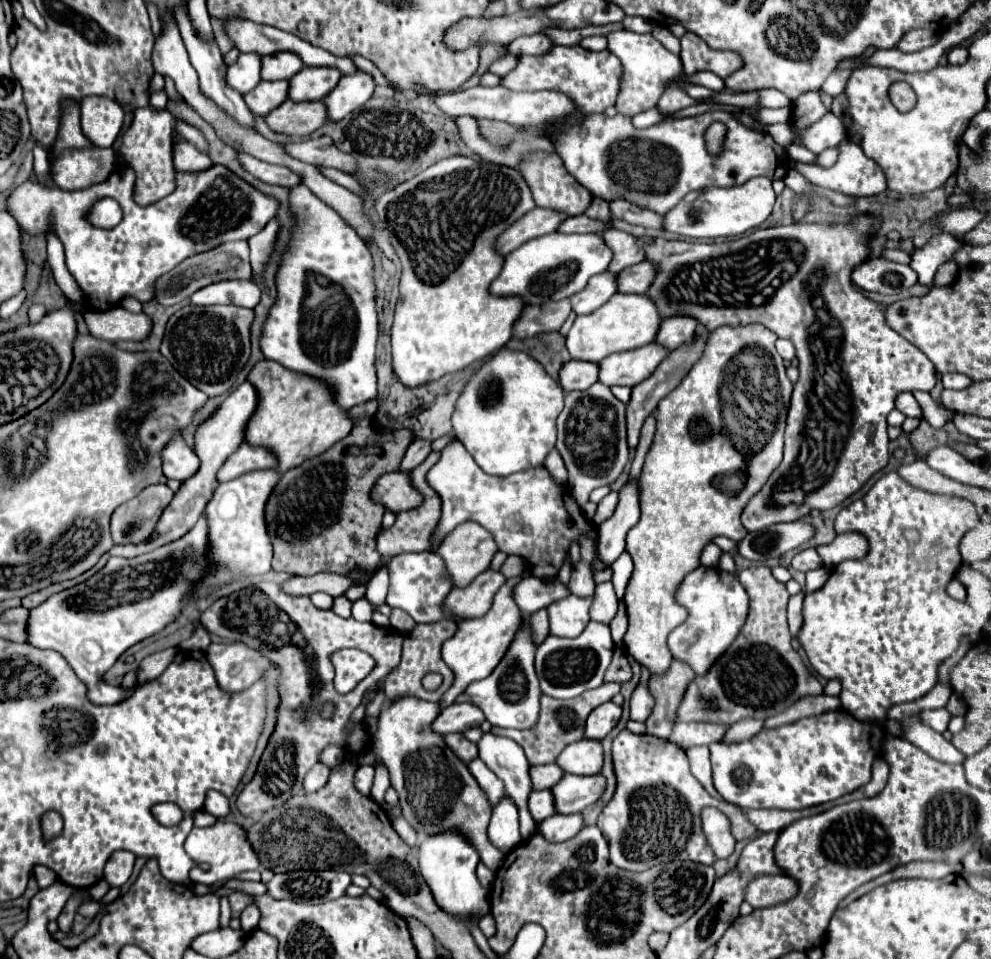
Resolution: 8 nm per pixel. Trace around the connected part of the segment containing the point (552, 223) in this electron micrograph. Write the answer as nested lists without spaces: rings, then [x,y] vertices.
[[[532,209],[528,211],[524,217],[520,217],[516,223],[512,223],[502,235],[498,235],[494,249],[500,255],[508,255],[510,251],[514,251],[516,247],[520,247],[522,243],[546,235],[546,233],[554,233],[560,225],[560,221],[564,221],[568,215],[560,213],[560,211],[552,211],[552,209]]]

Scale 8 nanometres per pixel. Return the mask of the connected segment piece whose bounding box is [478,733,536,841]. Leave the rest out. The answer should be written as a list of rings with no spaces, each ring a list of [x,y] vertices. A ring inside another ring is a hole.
[[[484,733],[484,737],[478,741],[478,757],[486,763],[486,767],[490,771],[494,771],[498,775],[498,779],[504,781],[504,787],[506,787],[508,797],[512,797],[514,803],[518,805],[518,813],[520,813],[520,833],[522,833],[522,839],[526,841],[528,837],[532,837],[536,833],[536,823],[530,817],[528,807],[526,807],[528,795],[532,791],[532,785],[530,785],[530,777],[528,777],[530,765],[528,765],[528,759],[526,759],[522,747],[516,741],[508,739],[508,737],[498,737],[498,735],[492,735],[492,733]]]

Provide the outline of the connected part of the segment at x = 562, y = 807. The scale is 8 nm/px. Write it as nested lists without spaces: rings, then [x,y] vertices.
[[[566,773],[552,787],[556,813],[562,813],[562,815],[580,813],[584,807],[592,805],[602,795],[604,787],[606,787],[606,781],[602,775],[576,777],[576,775]]]

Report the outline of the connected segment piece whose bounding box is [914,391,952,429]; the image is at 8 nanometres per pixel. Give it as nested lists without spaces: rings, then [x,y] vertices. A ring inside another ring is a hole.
[[[914,391],[914,397],[916,397],[916,401],[920,403],[920,407],[924,409],[924,419],[926,419],[932,427],[942,429],[944,423],[952,419],[952,413],[950,413],[948,409],[944,409],[944,407],[938,407],[938,405],[934,403],[934,399],[932,399],[926,391]]]

